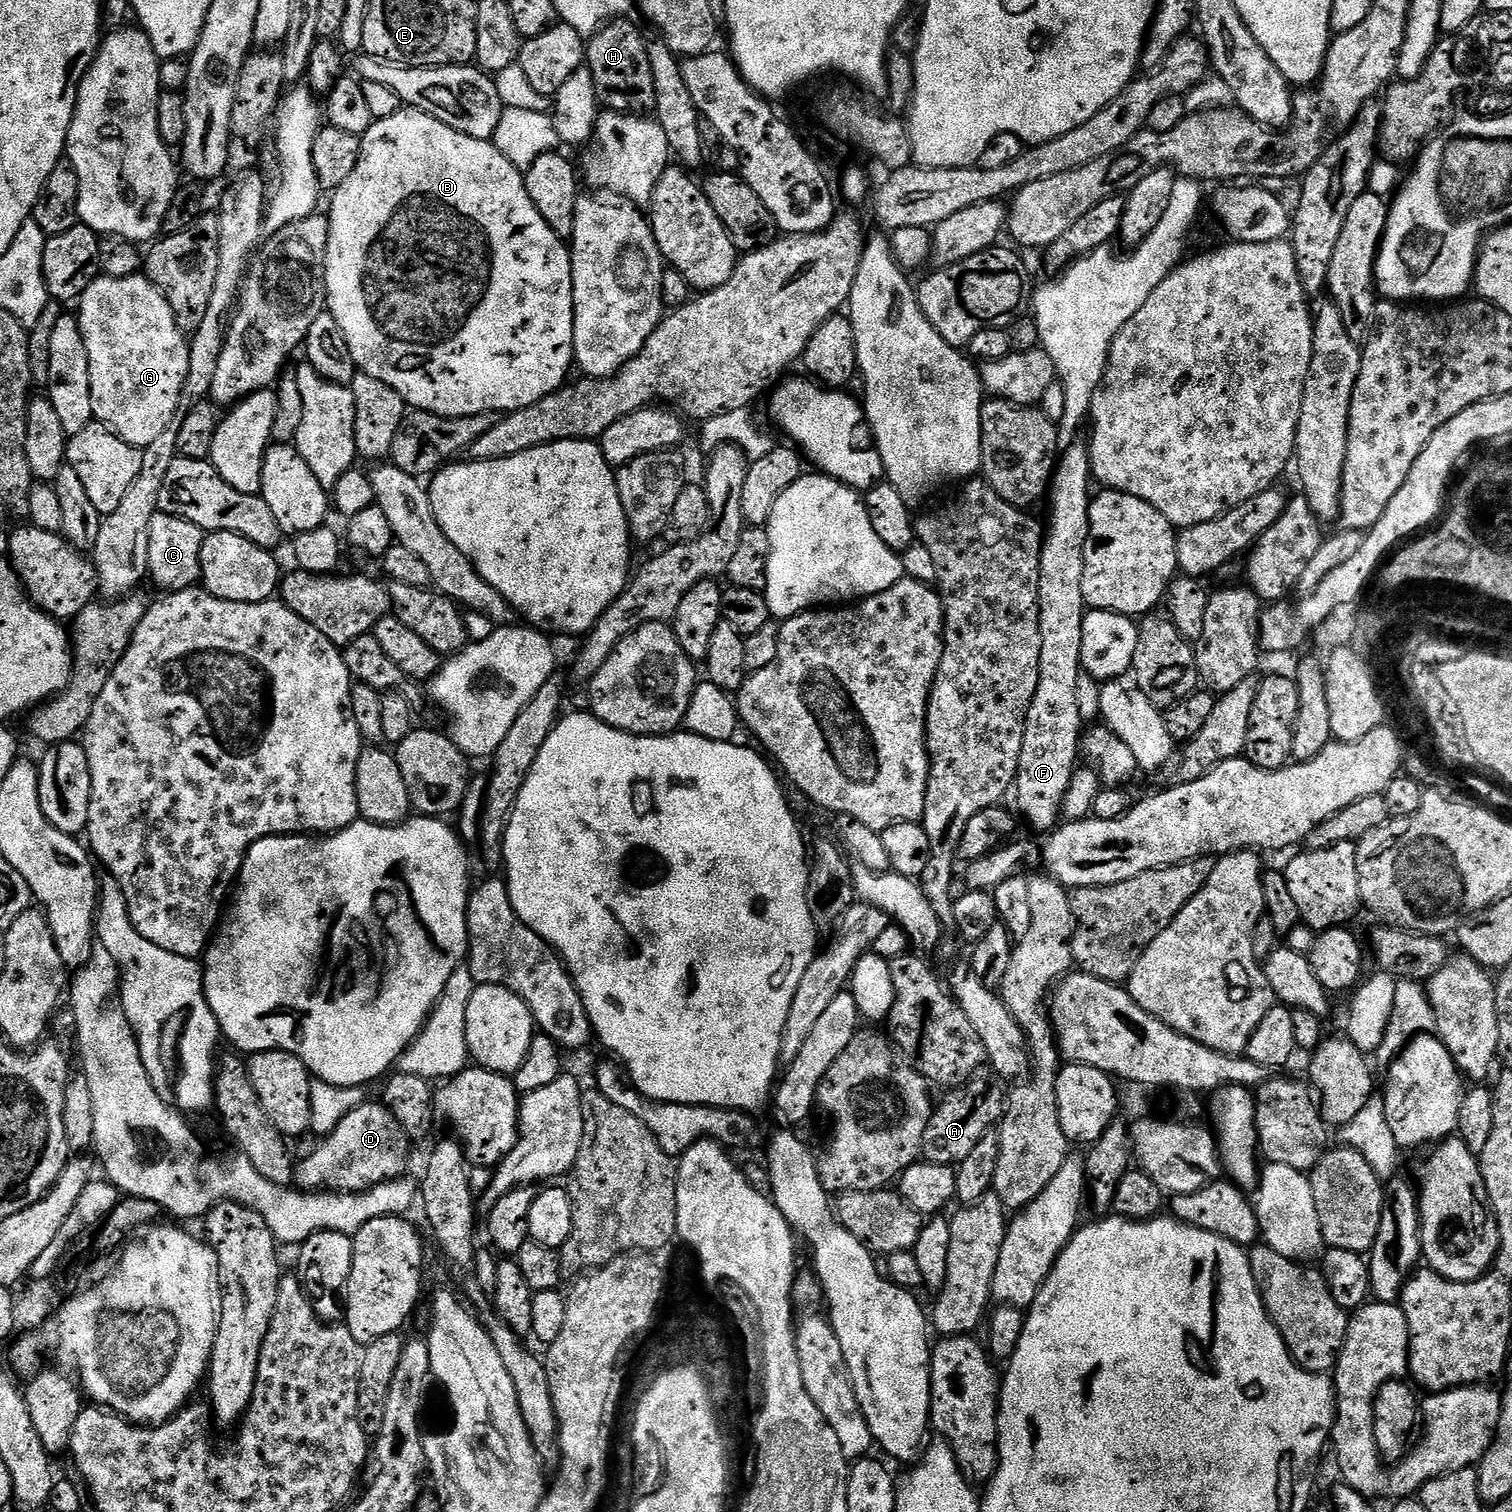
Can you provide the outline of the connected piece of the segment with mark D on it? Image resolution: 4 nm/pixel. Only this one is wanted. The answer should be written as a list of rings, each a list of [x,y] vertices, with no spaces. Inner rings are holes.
[[[365,1102],[350,1110],[338,1122],[336,1128],[319,1142],[321,1144],[301,1164],[299,1161],[294,1168],[295,1183],[309,1193],[323,1193],[325,1190],[329,1193],[362,1193],[369,1188],[386,1183],[388,1180],[394,1180],[405,1175],[404,1163],[408,1160],[410,1140],[409,1137],[404,1135],[404,1132],[398,1126],[398,1122],[390,1114],[390,1110],[384,1107],[383,1103],[371,1104],[371,1102]]]

